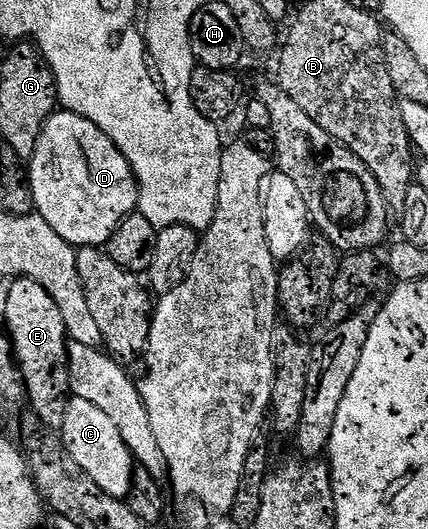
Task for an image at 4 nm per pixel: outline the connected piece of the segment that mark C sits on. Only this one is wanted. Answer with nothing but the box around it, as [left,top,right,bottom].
[62,396,134,500]

